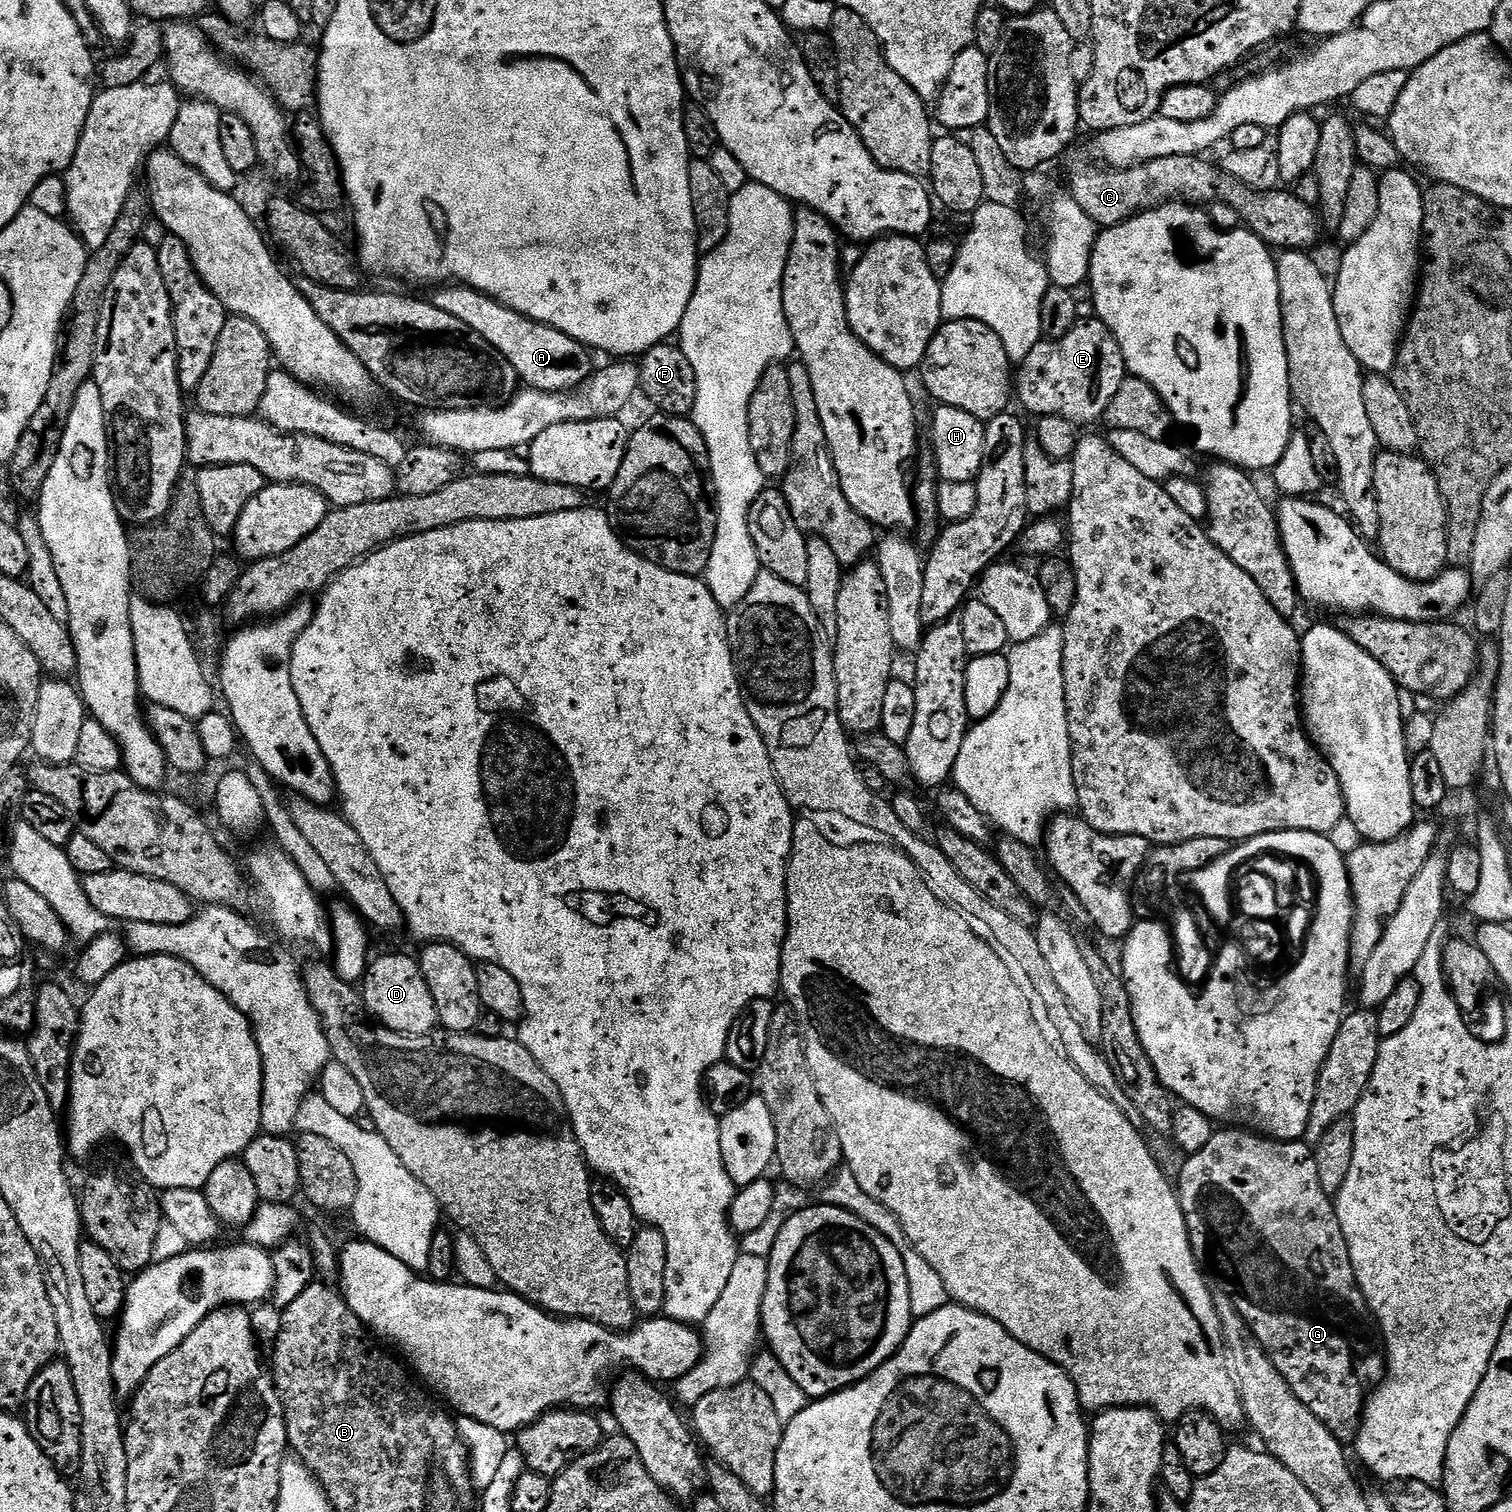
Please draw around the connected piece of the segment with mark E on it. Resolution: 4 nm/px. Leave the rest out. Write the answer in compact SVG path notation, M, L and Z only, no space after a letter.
M1100 319L1082 320L1076 323L1074 330L1066 334L1061 340L1041 339L1039 344L1026 354L1026 358L1014 372L1014 396L1028 412L1033 412L1033 417L1057 416L1066 418L1071 424L1083 426L1103 421L1106 406L1118 394L1118 386L1126 379L1128 367L1122 358L1122 350L1114 338L1114 334L1101 322Z

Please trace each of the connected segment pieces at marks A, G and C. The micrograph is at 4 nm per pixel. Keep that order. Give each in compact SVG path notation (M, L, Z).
M441 288L444 288L441 292L430 296L430 303L438 306L438 310L446 310L446 314L454 314L454 318L462 318L462 322L466 322L474 334L482 334L482 338L486 338L486 342L490 342L490 346L497 348L502 358L514 366L517 377L527 387L537 388L539 392L567 392L579 388L592 375L593 353L568 334L562 334L562 330L534 322L473 288Z
M1228 1126L1223 1130L1213 1131L1210 1142L1184 1161L1185 1164L1180 1168L1178 1195L1182 1214L1186 1218L1192 1253L1197 1260L1207 1267L1208 1264L1212 1267L1212 1272L1220 1283L1219 1291L1228 1296L1230 1302L1234 1302L1238 1314L1248 1324L1249 1330L1255 1334L1256 1340L1262 1345L1264 1351L1268 1353L1274 1370L1278 1370L1278 1374L1282 1374L1282 1378L1290 1386L1294 1398L1298 1398L1298 1402L1302 1402L1302 1406L1306 1406L1310 1414L1318 1418L1318 1422L1327 1426L1336 1440L1355 1441L1364 1415L1364 1401L1368 1399L1373 1387L1379 1385L1386 1375L1386 1349L1384 1338L1380 1335L1380 1326L1376 1323L1376 1316L1370 1310L1356 1281L1354 1266L1350 1262L1350 1250L1346 1246L1346 1238L1338 1222L1333 1197L1328 1196L1326 1190L1322 1190L1322 1182L1318 1182L1318 1162L1315 1151L1307 1143L1298 1140L1270 1140L1267 1136Z
M1203 155L1175 156L1174 158L1158 158L1146 164L1135 164L1132 168L1113 170L1107 166L1088 168L1085 172L1076 172L1072 176L1072 189L1070 195L1076 200L1078 206L1090 216L1101 229L1113 228L1135 216L1141 216L1152 208L1160 208L1163 204L1183 202L1193 206L1209 206L1217 200L1228 208L1236 211L1236 216L1241 225L1253 232L1262 242L1273 250L1312 250L1320 240L1322 221L1316 208L1306 206L1296 197L1292 190L1273 190L1263 192L1254 190L1242 182L1238 182L1230 174L1224 172L1223 167L1214 165Z

